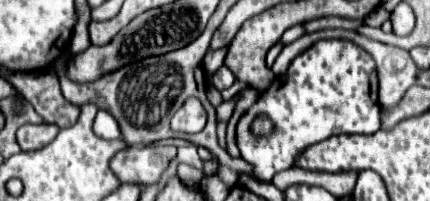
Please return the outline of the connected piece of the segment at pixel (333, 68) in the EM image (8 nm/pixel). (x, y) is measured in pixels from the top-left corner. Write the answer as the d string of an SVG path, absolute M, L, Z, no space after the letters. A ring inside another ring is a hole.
M320 40L306 52L296 56L286 74L276 76L268 90L242 114L236 126L236 144L240 156L254 166L260 182L270 182L280 170L292 168L294 158L310 144L322 142L334 134L374 134L380 130L380 104L376 84L376 62L360 46L350 40ZM264 112L272 116L276 126L272 136L252 140L248 124L252 116Z

